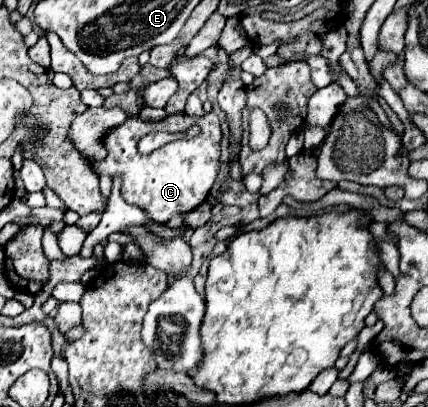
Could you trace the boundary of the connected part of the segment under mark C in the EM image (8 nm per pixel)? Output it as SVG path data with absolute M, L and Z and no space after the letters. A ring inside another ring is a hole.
M185 112L165 116L159 122L143 122L137 116L131 116L121 126L111 128L101 142L107 148L105 160L89 162L97 176L119 176L121 178L121 196L139 208L143 208L155 222L167 222L173 214L185 214L197 208L209 194L215 176L219 172L219 154L221 154L221 120L217 112L205 114L201 118L191 118ZM197 124L201 128L199 138L175 140L155 152L141 156L137 152L139 140L149 132L183 132L189 126Z

